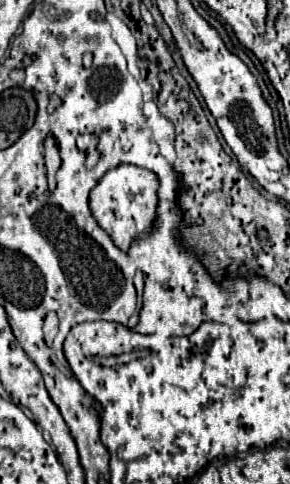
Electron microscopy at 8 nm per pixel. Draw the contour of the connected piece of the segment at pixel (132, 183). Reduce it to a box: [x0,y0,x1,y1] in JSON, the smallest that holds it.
[90,164,158,250]

